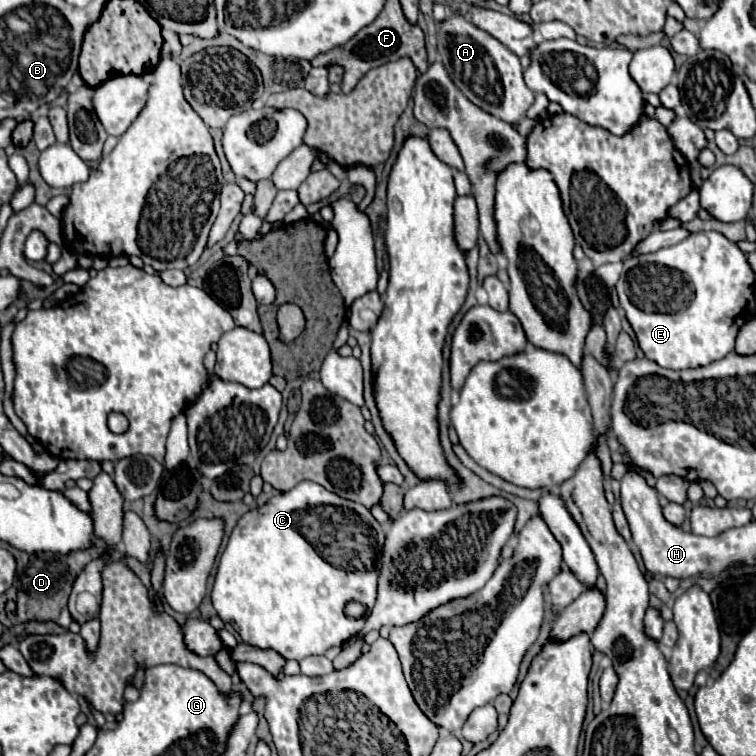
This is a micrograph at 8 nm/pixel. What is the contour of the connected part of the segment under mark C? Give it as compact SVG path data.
M305 480L305 482L299 482L295 488L291 488L289 492L275 494L273 498L267 500L265 506L253 508L245 516L241 516L241 520L237 522L237 526L231 532L231 538L229 538L229 544L225 546L225 552L221 554L219 570L217 570L213 592L211 592L213 606L215 606L217 614L221 616L221 620L231 624L235 628L235 632L239 632L239 636L245 644L251 644L251 646L257 646L263 650L271 648L271 650L279 652L285 660L303 660L303 658L313 656L313 654L325 654L331 646L339 646L349 636L359 634L363 624L365 624L365 616L363 618L347 618L345 606L351 600L359 600L367 608L367 612L373 608L375 594L377 594L377 558L379 558L381 546L383 546L383 532L381 532L379 524L373 524L373 532L371 532L371 526L365 524L357 516L357 512L363 512L363 508L359 504L343 500L341 496L337 496L333 492L327 492L323 486Z

